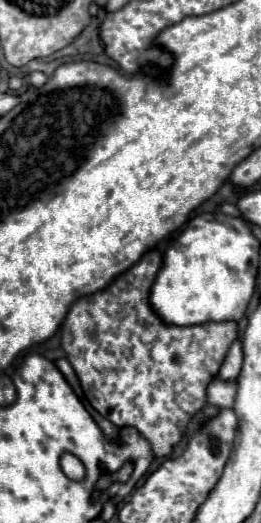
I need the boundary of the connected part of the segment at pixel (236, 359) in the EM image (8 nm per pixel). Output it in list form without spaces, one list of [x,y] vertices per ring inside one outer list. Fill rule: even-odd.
[[[235,341],[231,345],[217,377],[223,379],[223,381],[235,381],[239,371],[241,371],[241,365],[243,365],[243,349],[241,349],[241,341]]]

